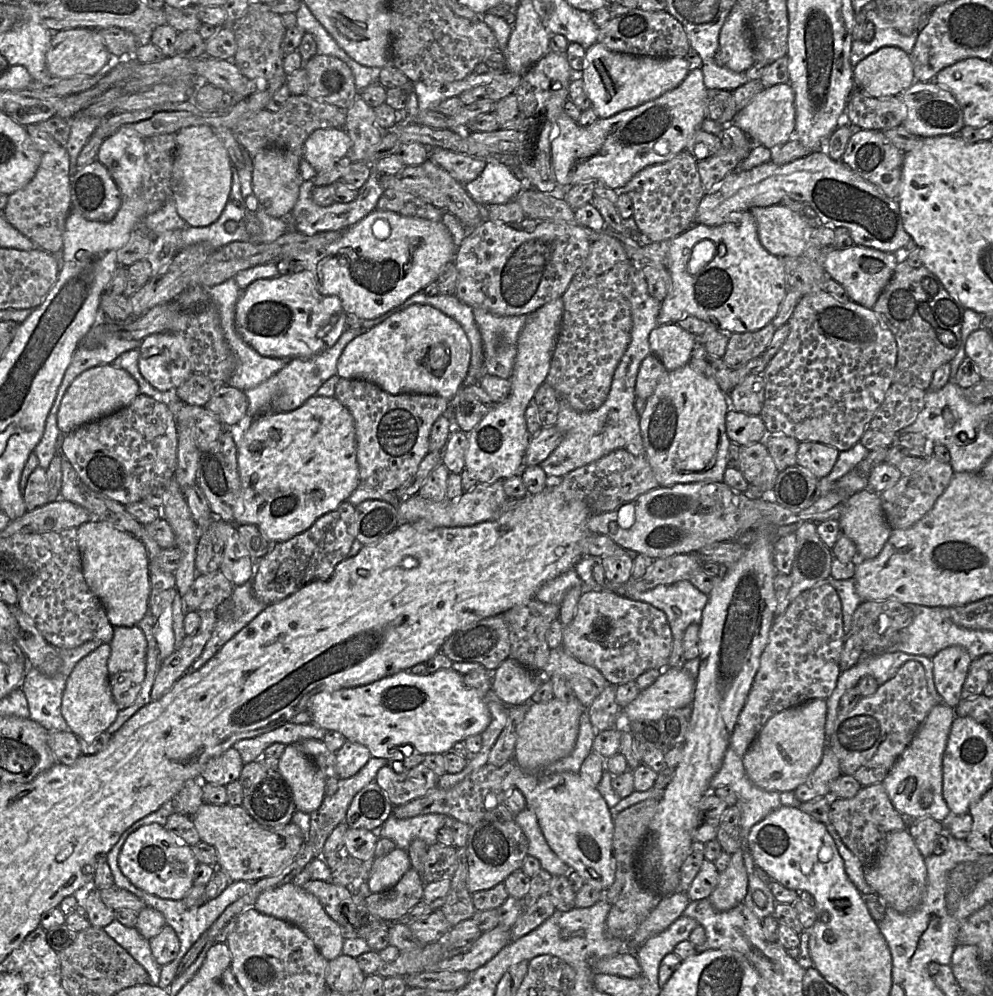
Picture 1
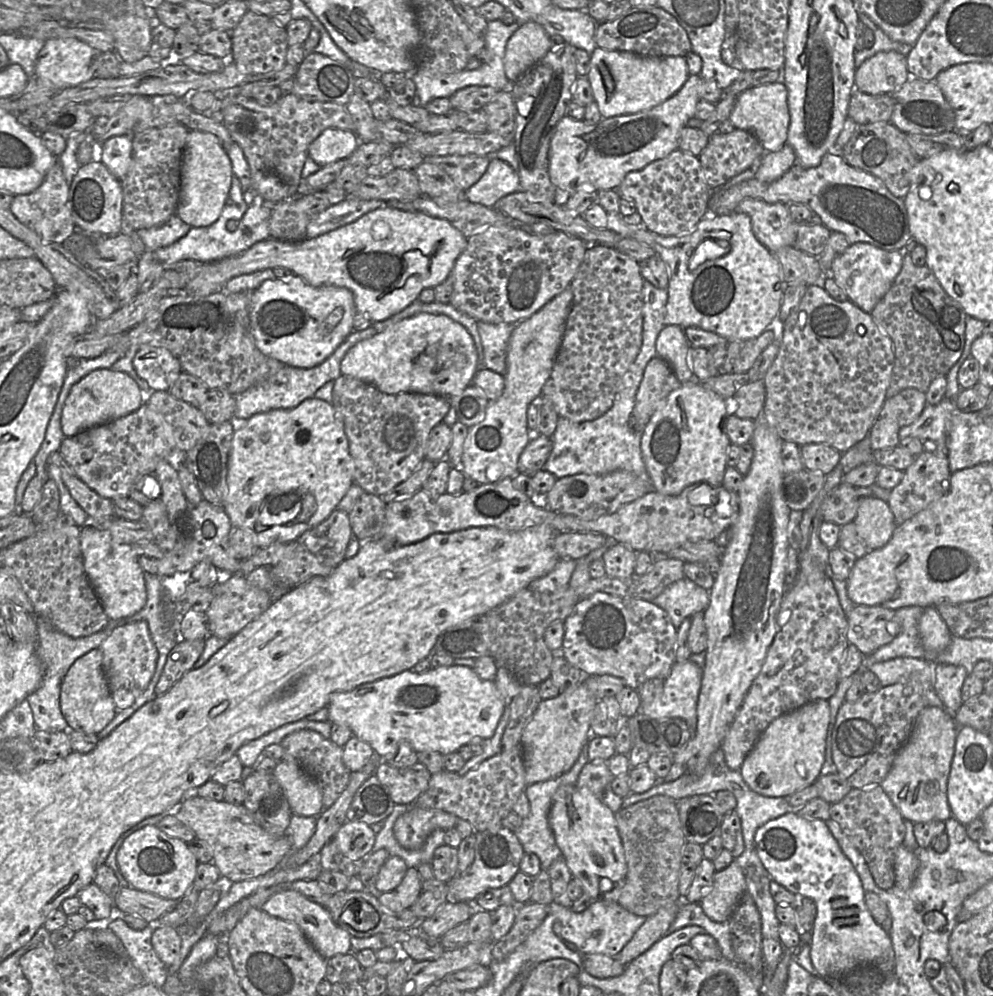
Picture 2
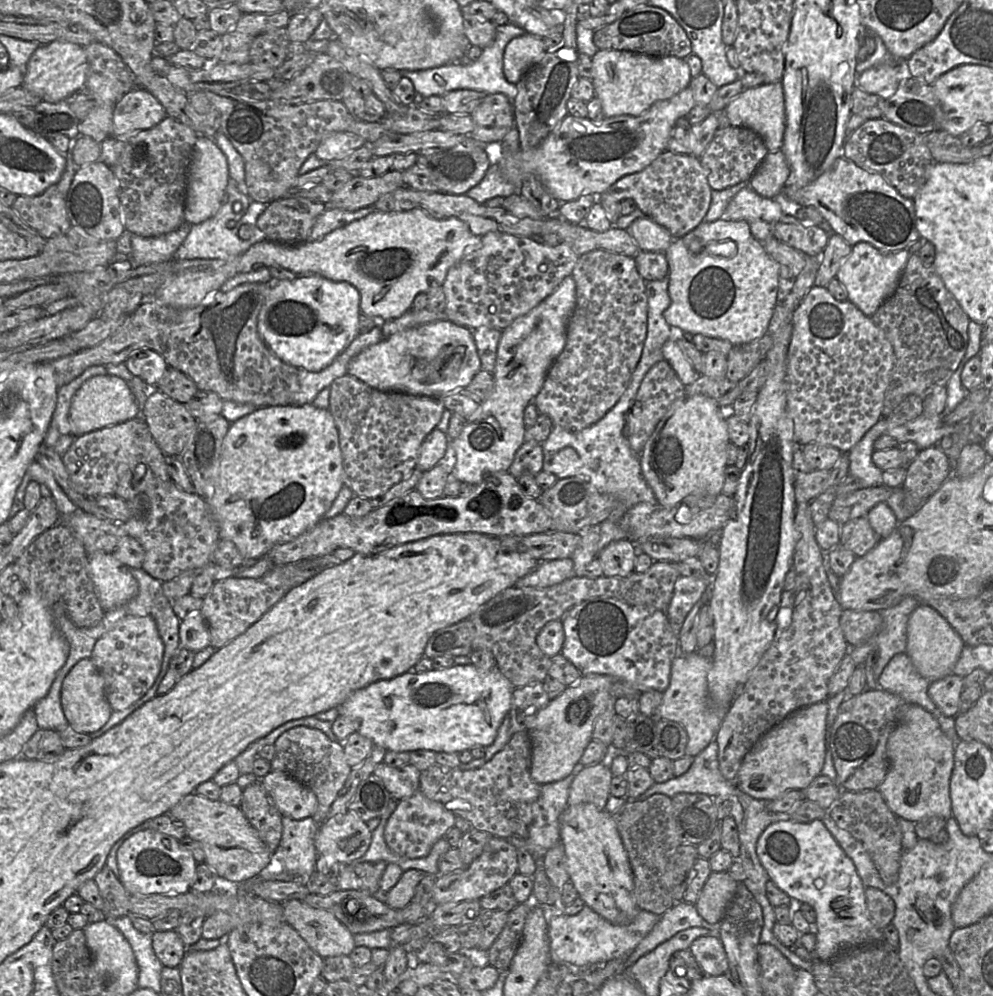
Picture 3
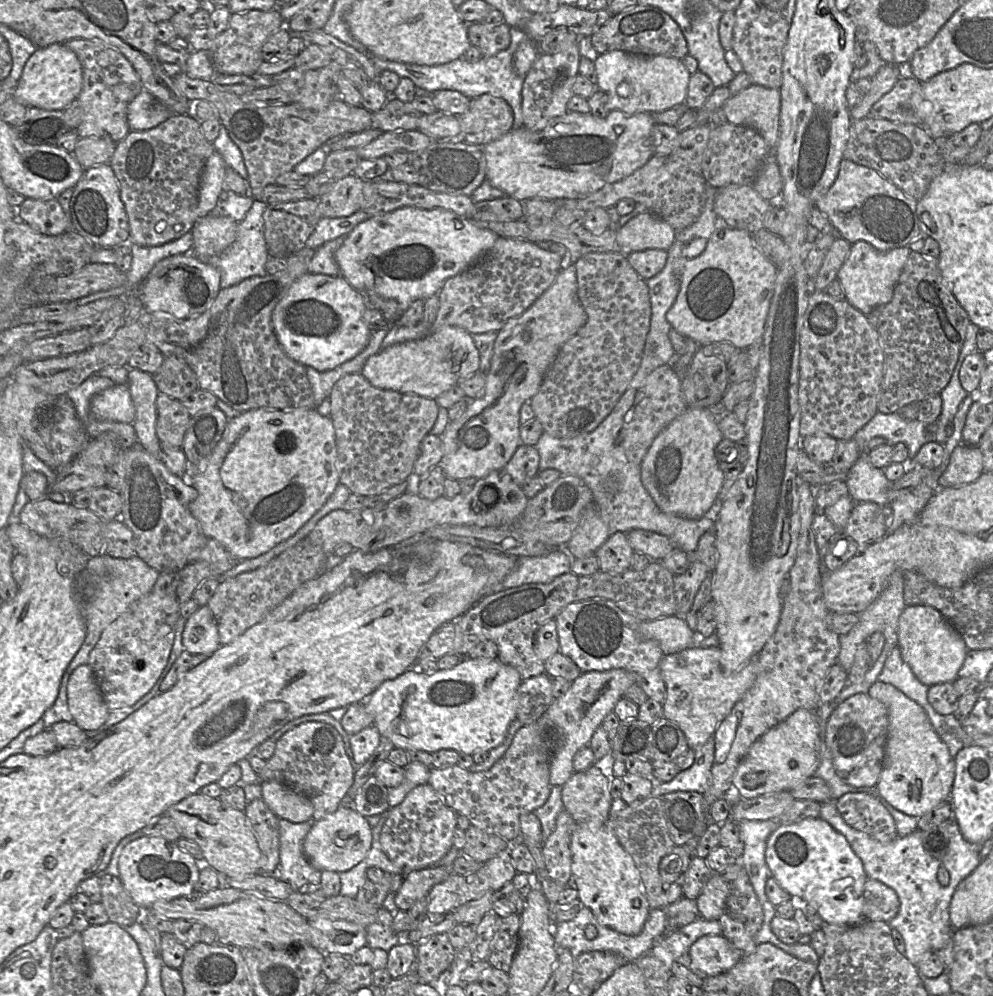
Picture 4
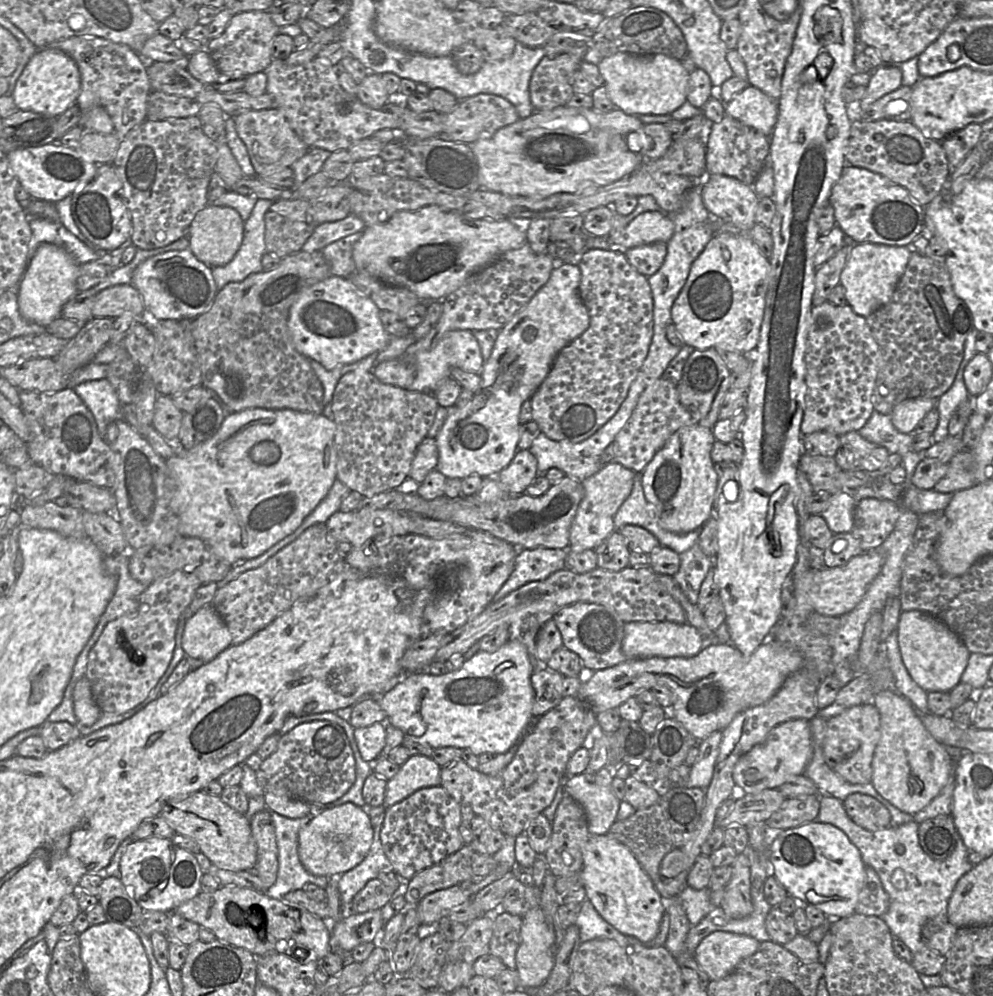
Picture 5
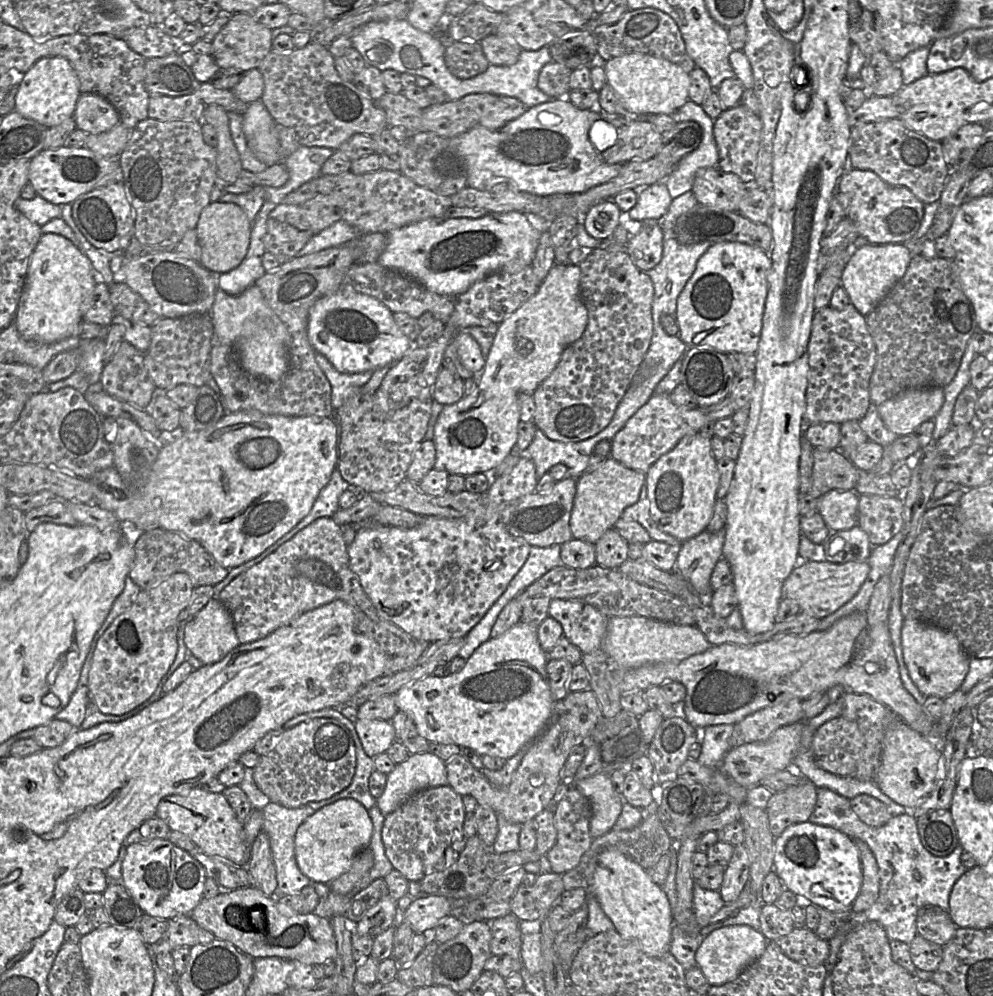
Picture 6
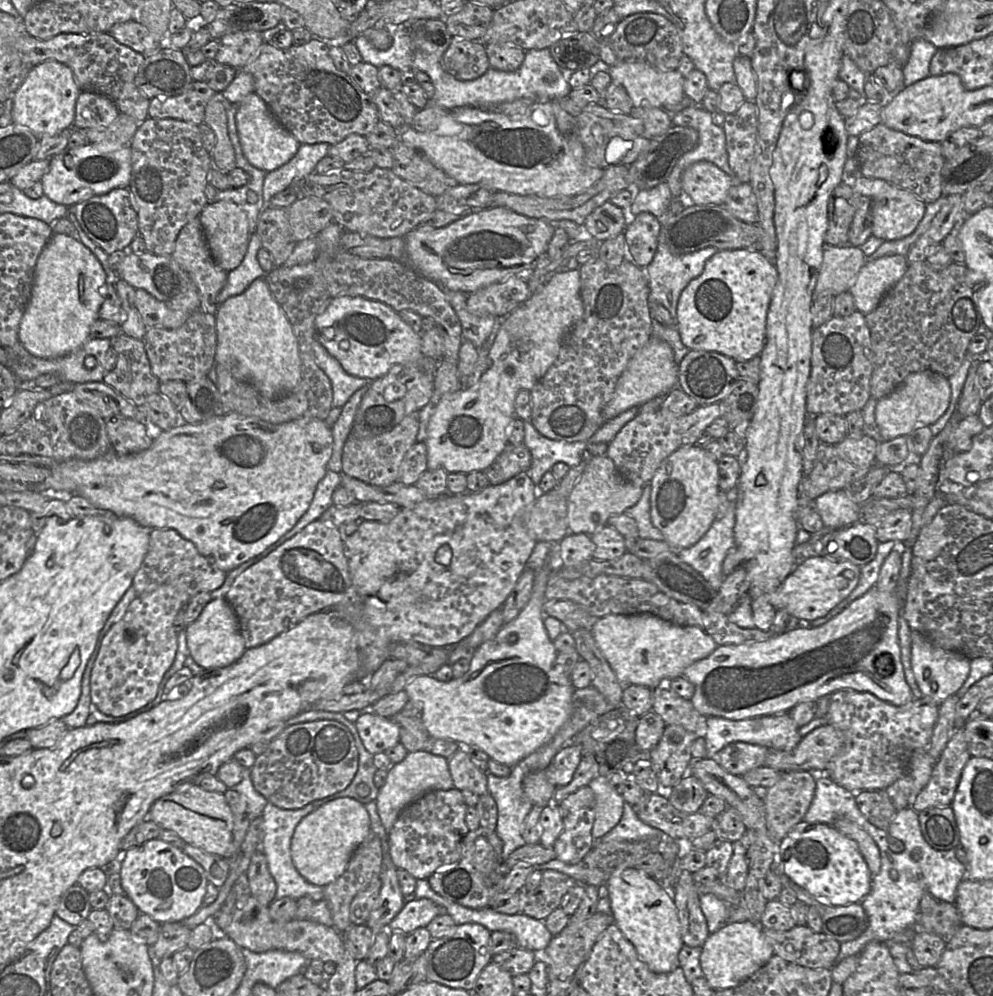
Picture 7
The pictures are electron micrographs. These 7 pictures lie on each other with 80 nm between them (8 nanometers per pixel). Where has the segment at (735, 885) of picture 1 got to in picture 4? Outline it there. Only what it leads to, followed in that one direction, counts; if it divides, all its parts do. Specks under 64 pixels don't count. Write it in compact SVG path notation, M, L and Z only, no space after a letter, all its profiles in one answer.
M713 873L696 899L698 914L706 920L719 920L730 894L730 882Z

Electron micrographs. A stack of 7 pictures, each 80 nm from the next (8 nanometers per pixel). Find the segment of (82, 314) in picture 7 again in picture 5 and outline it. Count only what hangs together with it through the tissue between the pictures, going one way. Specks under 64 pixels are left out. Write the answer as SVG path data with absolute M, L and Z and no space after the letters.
M50 243L41 244L18 284L18 306L23 318L47 326L61 317L63 306L78 293L76 281L79 268L80 264L62 247Z

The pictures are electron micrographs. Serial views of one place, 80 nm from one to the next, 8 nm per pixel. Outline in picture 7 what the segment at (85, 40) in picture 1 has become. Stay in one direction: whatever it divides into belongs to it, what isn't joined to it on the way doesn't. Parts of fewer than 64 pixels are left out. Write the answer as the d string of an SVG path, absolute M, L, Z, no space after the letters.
M46 60L33 67L13 94L12 121L24 125L38 136L53 136L75 128L75 108L81 92L72 69L57 60Z

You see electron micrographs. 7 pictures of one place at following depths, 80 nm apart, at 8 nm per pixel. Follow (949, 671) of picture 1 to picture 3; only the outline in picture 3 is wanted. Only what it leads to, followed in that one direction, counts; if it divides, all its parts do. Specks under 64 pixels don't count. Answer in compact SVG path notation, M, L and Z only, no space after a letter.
M954 673L930 682L928 694L937 708L948 717L959 714L960 695L963 690L963 677Z

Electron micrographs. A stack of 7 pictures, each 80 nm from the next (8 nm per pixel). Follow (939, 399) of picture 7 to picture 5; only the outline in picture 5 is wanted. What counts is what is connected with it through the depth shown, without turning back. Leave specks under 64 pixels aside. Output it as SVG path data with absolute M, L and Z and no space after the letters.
M936 398L906 399L897 404L891 412L892 423L901 433L911 434L937 403Z

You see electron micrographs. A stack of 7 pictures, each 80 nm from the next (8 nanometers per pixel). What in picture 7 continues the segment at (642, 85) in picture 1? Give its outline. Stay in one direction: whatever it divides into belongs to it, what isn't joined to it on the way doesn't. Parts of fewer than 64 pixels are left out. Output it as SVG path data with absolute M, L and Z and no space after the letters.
M621 63L611 66L612 82L622 85L633 107L662 108L670 114L686 97L685 77L678 70L661 70L645 63Z

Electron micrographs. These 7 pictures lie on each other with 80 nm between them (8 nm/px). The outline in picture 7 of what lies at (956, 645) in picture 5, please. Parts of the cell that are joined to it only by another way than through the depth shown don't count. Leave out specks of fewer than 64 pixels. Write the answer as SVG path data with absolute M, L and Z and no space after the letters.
M912 630L911 667L923 696L940 705L948 697L955 695L966 681L970 672L970 659L959 652L940 648L920 632Z

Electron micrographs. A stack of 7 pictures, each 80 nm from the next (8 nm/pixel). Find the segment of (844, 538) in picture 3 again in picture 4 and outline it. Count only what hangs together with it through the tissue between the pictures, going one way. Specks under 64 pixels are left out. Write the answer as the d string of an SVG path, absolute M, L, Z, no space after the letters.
M872 501L855 503L846 526L839 531L856 541L858 552L865 551L888 534L883 506Z

